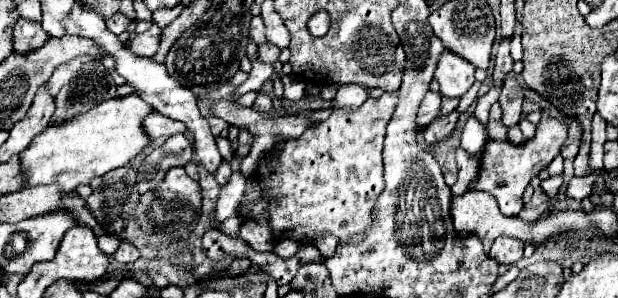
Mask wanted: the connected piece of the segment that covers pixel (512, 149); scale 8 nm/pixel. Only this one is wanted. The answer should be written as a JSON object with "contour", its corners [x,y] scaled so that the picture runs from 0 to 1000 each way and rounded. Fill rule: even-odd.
{"contour":[[[877,372],[877,399],[867,426],[867,453],[858,473],[848,473],[845,487],[828,487],[819,466],[816,473],[790,466],[780,507],[773,594],[764,628],[799,654],[816,721],[838,721],[845,701],[845,648],[851,621],[858,614],[861,594],[867,594],[877,567],[883,567],[887,547],[906,513],[916,460],[919,460],[919,419],[893,393],[887,372]]]}

